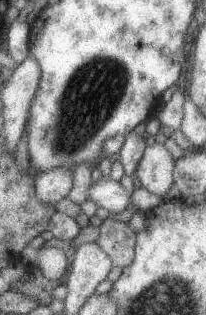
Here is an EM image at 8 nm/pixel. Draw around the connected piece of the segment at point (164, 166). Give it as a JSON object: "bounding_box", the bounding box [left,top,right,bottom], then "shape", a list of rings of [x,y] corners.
{"bounding_box":[136,143,176,196],"shape":[[[154,143],[147,146],[144,156],[138,161],[136,174],[142,187],[159,196],[166,195],[166,192],[175,184],[173,170],[176,161],[164,144]]]}

